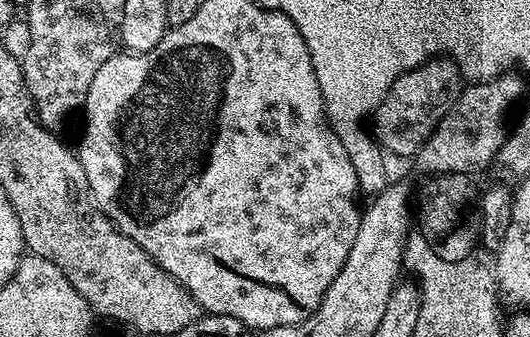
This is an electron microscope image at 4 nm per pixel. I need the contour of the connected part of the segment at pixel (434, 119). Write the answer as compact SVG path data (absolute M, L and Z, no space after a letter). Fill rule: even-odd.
M449 59L427 60L419 68L405 72L403 76L396 78L396 82L386 93L384 101L386 112L378 110L373 113L373 139L391 157L393 157L392 155L417 157L426 139L434 132L434 127L441 122L450 105L454 103L459 91L458 68Z

